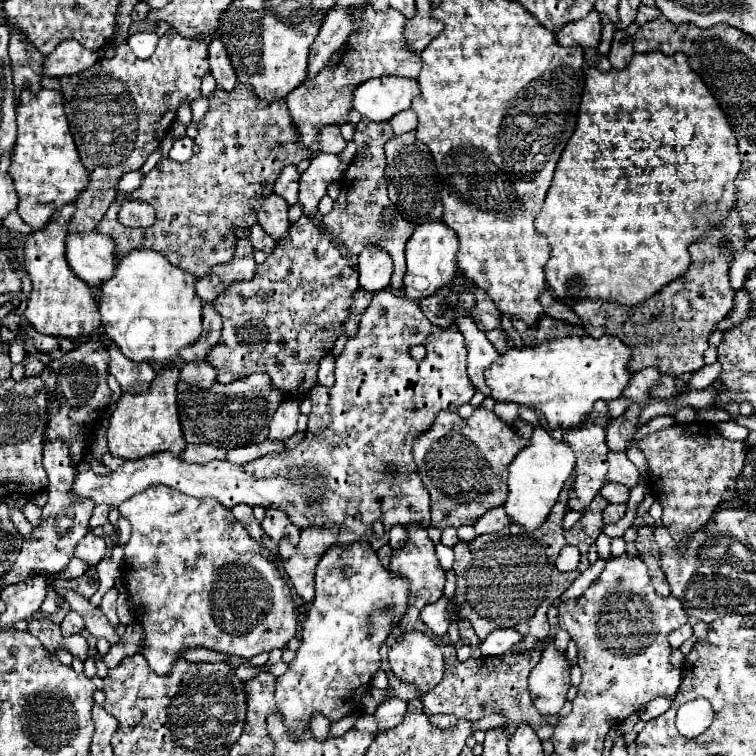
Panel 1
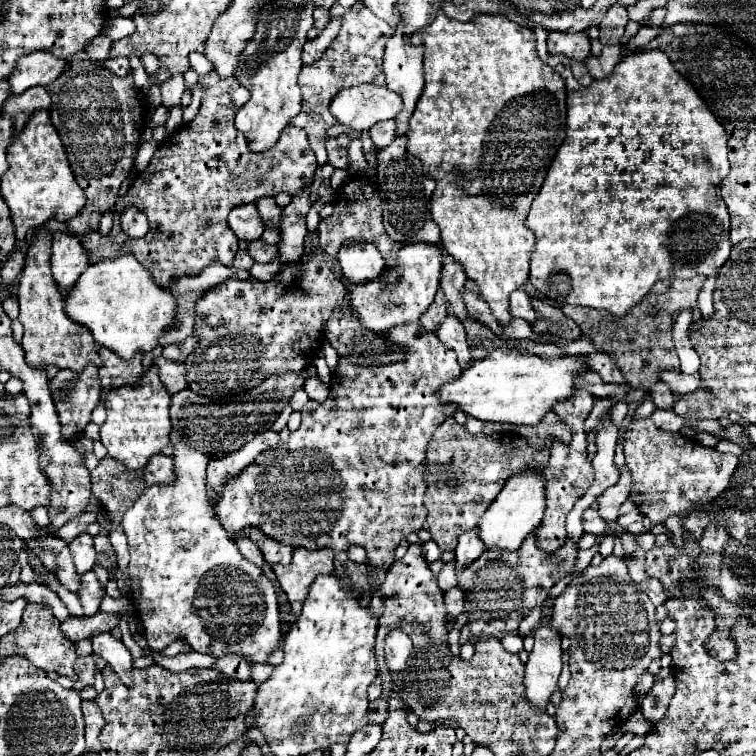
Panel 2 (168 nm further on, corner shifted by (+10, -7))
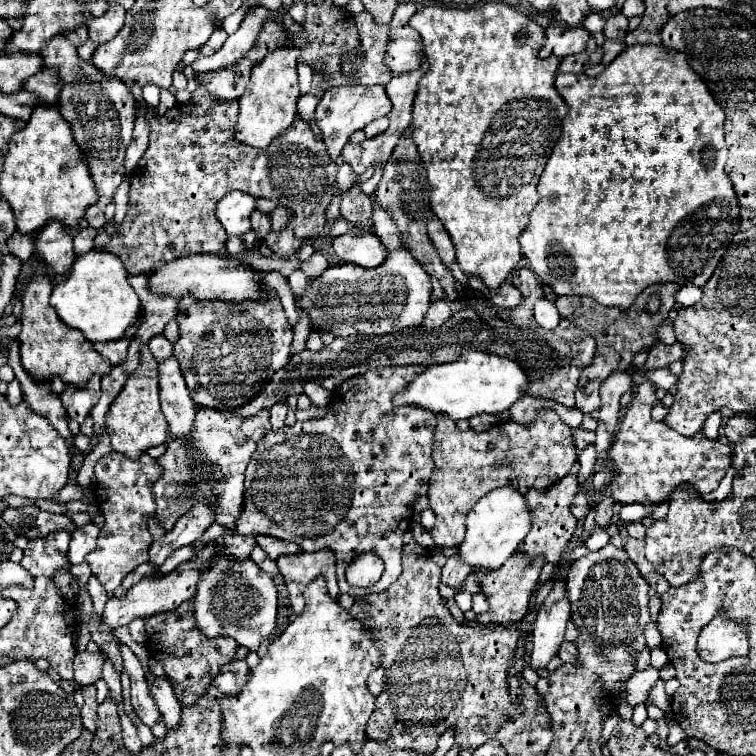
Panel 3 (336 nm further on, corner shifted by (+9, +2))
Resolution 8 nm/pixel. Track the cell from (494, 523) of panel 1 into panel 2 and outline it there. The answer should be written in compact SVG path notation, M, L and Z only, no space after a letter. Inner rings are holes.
M470 529L466 533L462 533L458 547L456 547L456 573L464 571L470 563L474 563L482 553L482 541L478 541L478 529Z

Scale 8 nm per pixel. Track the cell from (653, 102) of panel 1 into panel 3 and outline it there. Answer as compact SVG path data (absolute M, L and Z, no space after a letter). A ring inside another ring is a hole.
M635 44L627 46L597 78L589 78L587 74L557 74L555 88L569 106L569 112L563 118L563 134L555 144L537 184L539 202L529 214L529 226L519 238L523 254L527 256L533 272L559 296L587 296L603 306L619 307L621 310L629 308L649 284L691 282L695 286L703 286L719 264L727 244L731 242L731 236L739 232L739 204L723 170L727 160L727 146L723 138L725 114L713 100L703 80L687 66L687 56L663 45Z

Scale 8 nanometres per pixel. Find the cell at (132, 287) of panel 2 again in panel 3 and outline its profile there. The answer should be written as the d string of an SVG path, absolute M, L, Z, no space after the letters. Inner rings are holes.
M87 252L79 256L71 268L71 274L55 284L51 304L55 306L59 318L85 334L91 342L119 340L125 330L139 322L141 318L141 300L129 284L129 272L123 260L111 252Z

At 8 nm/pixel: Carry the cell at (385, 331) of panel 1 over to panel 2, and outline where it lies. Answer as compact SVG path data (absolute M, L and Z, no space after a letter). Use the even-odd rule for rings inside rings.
M406 323L398 329L384 333L392 343L406 347L404 363L394 363L388 367L362 369L352 365L348 359L340 359L332 373L330 395L324 403L308 401L302 409L302 425L290 433L286 453L260 453L252 465L248 465L240 477L230 479L224 489L222 499L216 503L216 515L224 529L242 531L244 527L258 527L266 537L304 549L330 547L334 551L336 575L344 575L342 581L348 583L358 595L370 593L370 569L376 567L388 571L396 557L394 551L398 543L412 531L420 531L426 519L426 507L422 503L426 481L426 449L436 427L456 409L450 405L438 405L434 389L446 381L454 381L462 367L456 361L456 353L450 353L434 333L426 331L420 323ZM350 545L359 545L366 551L368 563L358 565L346 557Z

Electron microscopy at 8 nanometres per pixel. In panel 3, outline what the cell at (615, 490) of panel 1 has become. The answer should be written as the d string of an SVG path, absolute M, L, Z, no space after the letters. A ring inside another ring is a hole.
M603 496L601 500L599 500L599 504L595 506L595 522L597 522L597 526L609 526L609 522L611 522L611 518L613 518L613 506L615 506L615 500L611 500L609 496Z

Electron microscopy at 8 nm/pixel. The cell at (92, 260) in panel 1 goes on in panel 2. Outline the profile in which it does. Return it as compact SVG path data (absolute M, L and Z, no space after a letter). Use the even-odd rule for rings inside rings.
M56 231L52 237L52 275L56 283L70 289L88 265L90 261L80 245L80 239L70 233Z

